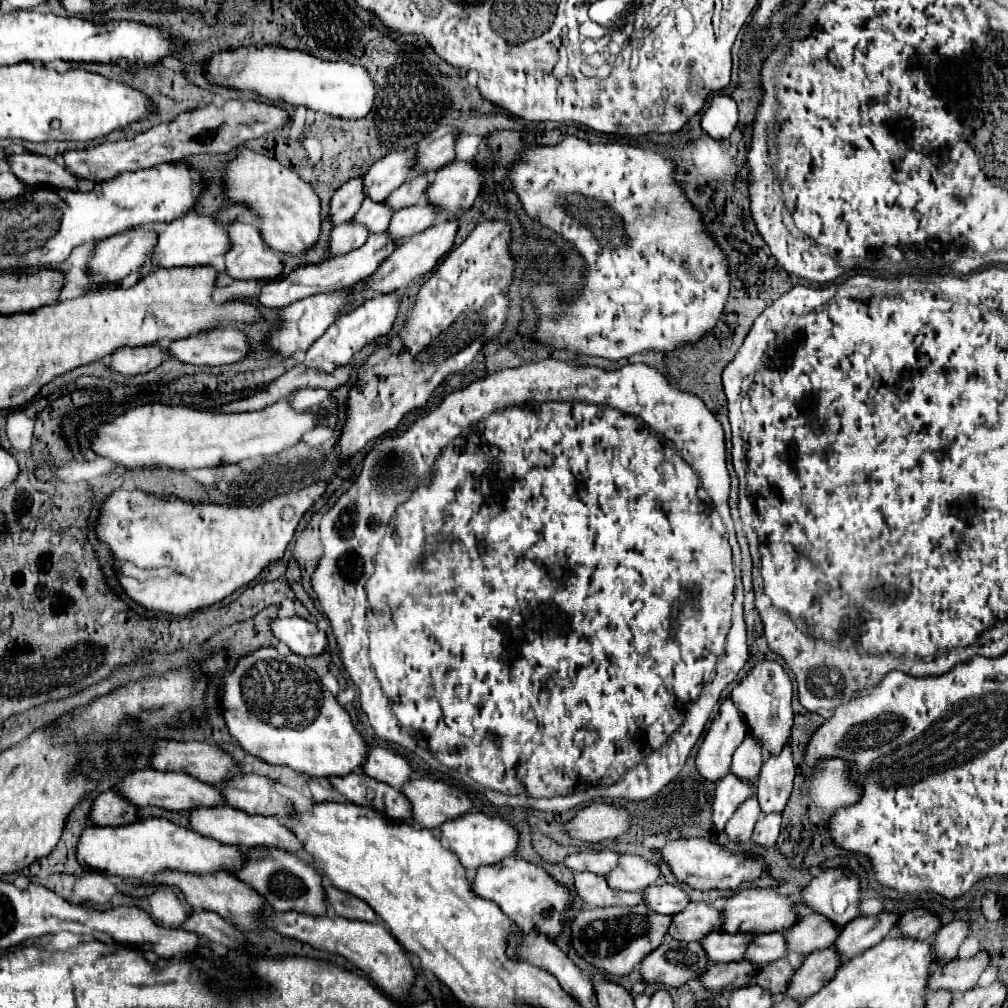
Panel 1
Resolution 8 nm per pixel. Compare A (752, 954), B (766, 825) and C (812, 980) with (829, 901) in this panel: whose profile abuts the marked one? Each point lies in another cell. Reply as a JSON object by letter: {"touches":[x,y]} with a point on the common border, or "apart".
{"A":"apart","B":"apart","C":"apart"}

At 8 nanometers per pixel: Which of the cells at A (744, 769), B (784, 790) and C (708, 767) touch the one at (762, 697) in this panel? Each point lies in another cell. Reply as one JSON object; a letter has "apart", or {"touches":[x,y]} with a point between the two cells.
{"A":{"touches":[758,741]},"B":{"touches":[779,751]},"C":{"touches":[741,713]}}

